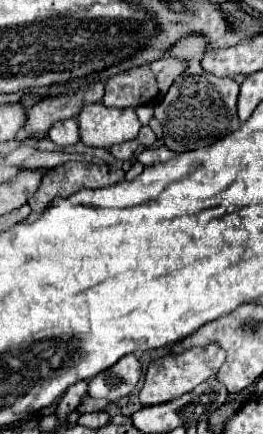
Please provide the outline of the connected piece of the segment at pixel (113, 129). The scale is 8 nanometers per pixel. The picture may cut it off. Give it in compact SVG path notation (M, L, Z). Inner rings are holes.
M102 103L84 105L78 115L80 141L90 147L112 147L130 141L140 131L134 109L116 109Z

